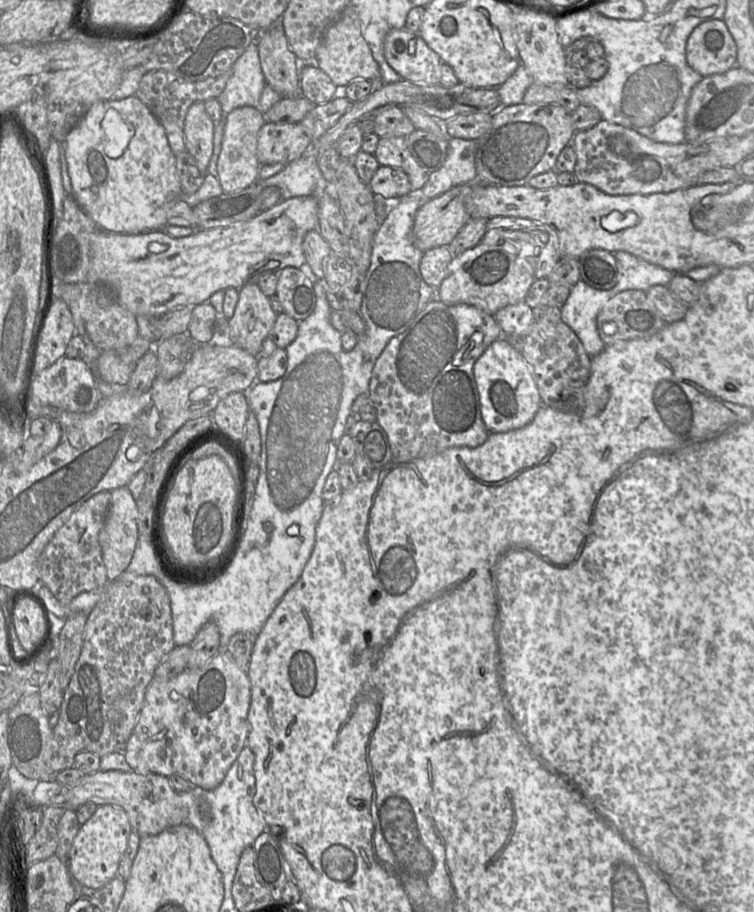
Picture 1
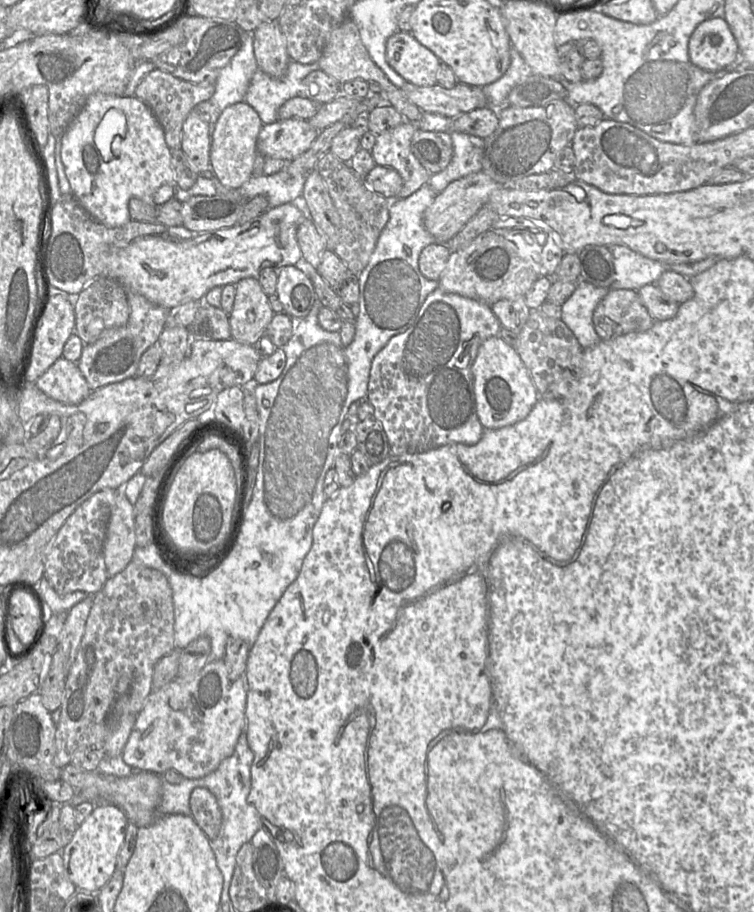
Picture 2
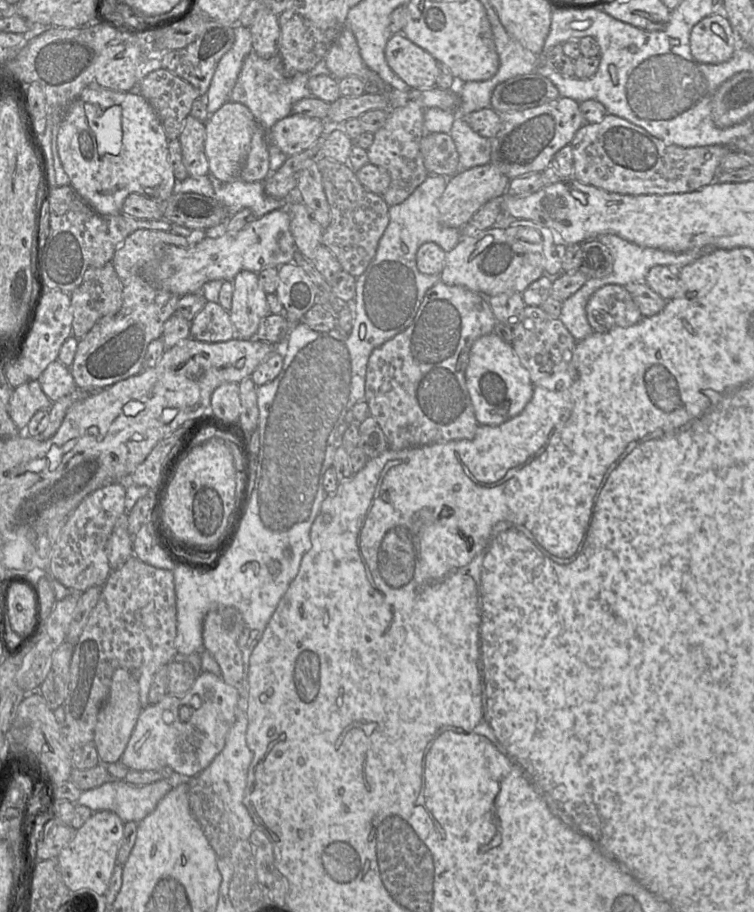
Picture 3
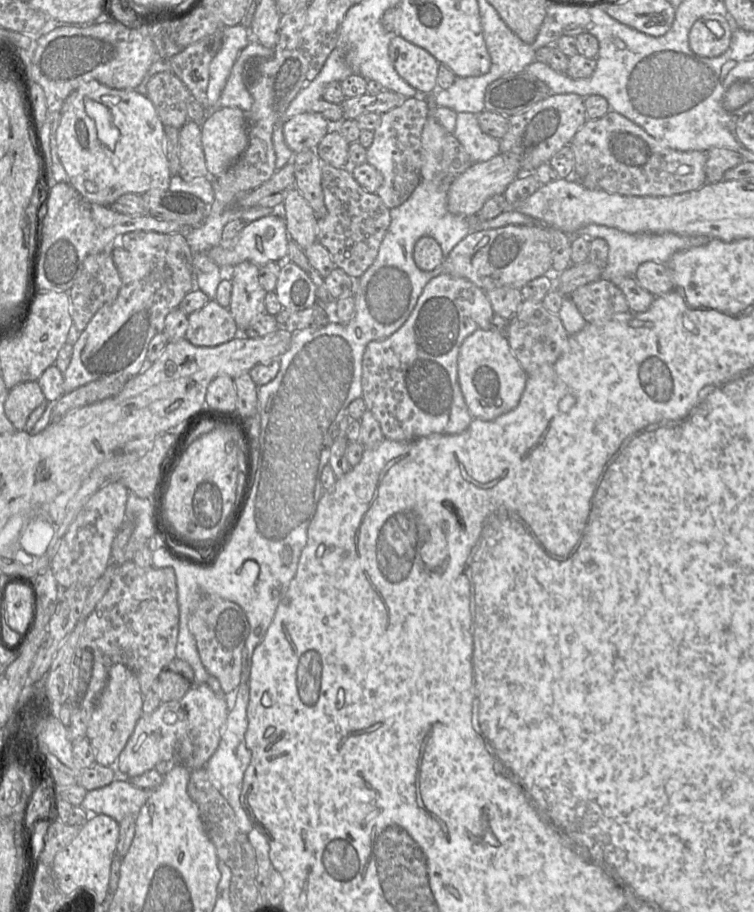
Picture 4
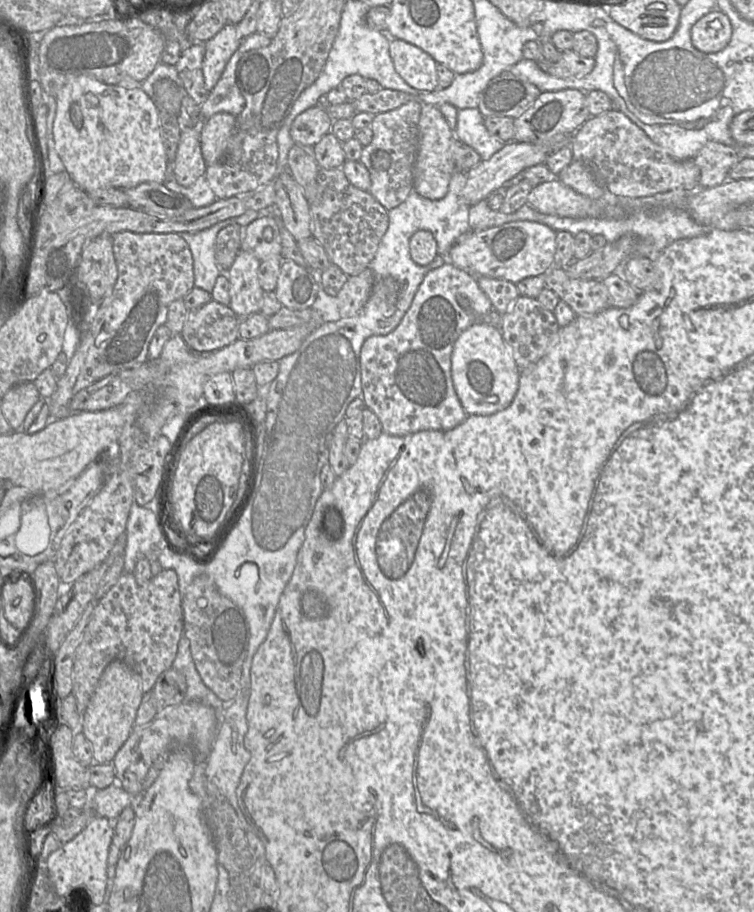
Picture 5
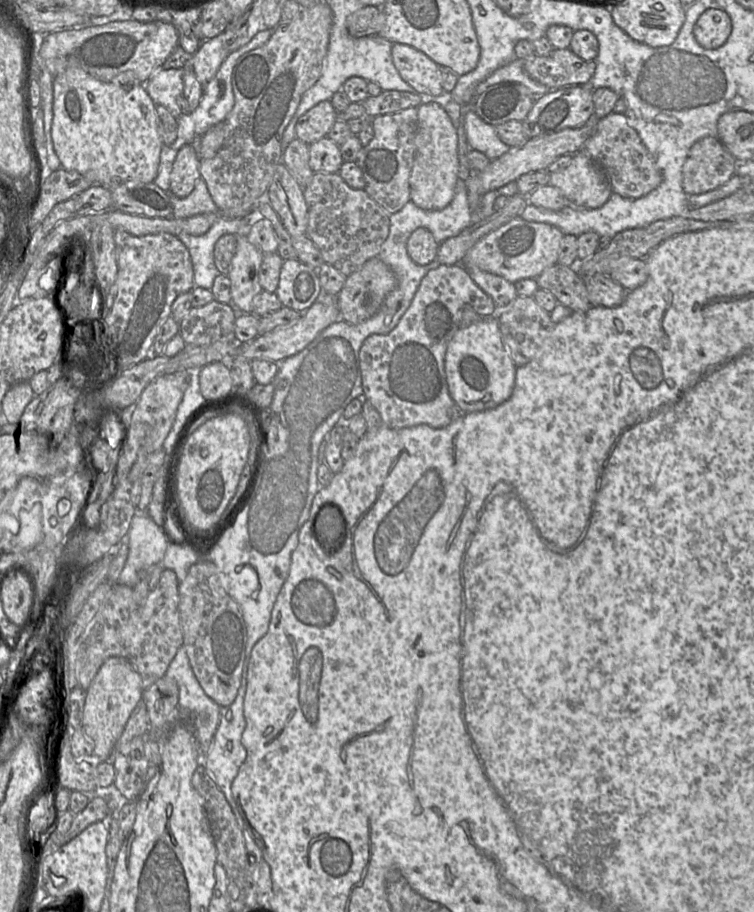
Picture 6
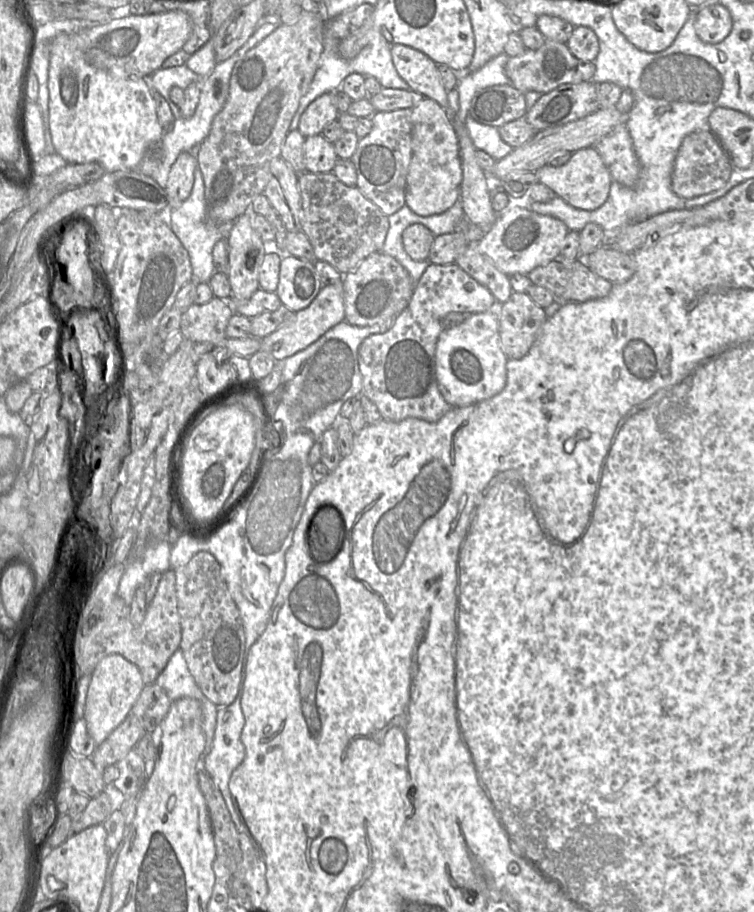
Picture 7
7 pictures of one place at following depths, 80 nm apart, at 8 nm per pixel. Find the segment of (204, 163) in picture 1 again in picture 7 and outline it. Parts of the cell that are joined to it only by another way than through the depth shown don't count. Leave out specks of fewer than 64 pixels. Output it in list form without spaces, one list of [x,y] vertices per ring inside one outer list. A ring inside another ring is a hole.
[[[188,151],[182,152],[173,163],[164,188],[168,207],[178,208],[191,194],[195,181],[197,158]]]

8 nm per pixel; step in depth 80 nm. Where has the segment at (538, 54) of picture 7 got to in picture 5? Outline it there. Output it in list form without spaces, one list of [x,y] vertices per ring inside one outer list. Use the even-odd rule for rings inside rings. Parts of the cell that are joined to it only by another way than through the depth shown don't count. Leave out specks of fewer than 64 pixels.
[[[573,50],[563,51],[561,58],[555,63],[544,59],[537,63],[545,73],[551,76],[576,79],[588,75],[595,66],[594,58],[580,56]]]

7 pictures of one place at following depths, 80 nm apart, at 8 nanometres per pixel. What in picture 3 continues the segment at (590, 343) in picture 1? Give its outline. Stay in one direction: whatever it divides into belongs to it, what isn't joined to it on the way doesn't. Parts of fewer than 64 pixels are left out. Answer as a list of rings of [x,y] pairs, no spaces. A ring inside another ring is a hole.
[[[588,279],[577,292],[562,302],[559,319],[577,342],[594,333],[587,320],[586,305],[592,294],[603,286],[605,281]]]

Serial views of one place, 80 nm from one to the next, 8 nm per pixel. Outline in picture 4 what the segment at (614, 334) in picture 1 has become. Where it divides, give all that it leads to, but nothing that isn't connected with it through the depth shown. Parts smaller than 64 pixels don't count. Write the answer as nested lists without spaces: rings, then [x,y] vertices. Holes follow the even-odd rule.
[[[598,279],[580,286],[565,298],[570,298],[573,301],[587,324],[602,324],[617,315],[631,312],[622,291],[608,280]]]

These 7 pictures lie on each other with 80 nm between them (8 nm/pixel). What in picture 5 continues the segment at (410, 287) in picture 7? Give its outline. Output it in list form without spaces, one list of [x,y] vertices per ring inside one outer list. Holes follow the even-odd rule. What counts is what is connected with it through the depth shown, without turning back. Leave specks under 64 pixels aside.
[[[370,267],[354,276],[348,276],[337,295],[337,305],[341,318],[356,316],[368,301],[373,286],[373,273]]]

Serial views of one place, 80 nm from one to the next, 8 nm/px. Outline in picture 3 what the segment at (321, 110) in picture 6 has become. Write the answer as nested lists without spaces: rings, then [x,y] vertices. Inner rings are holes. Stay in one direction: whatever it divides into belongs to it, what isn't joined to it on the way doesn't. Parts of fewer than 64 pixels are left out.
[[[289,115],[268,131],[268,145],[274,144],[287,157],[311,148],[329,128],[320,119]]]

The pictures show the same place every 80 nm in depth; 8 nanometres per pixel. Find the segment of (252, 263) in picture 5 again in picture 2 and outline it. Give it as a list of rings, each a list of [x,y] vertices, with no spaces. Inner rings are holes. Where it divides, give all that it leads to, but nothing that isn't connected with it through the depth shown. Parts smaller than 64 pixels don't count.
[[[254,277],[240,280],[235,289],[233,309],[228,315],[231,338],[242,344],[258,346],[275,314],[269,296]]]

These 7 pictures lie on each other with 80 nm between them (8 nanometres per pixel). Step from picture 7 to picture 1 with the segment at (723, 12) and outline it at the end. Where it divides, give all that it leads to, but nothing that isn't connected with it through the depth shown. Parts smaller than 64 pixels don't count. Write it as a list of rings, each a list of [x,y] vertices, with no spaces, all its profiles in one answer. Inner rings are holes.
[[[723,20],[705,21],[694,28],[686,44],[686,61],[702,77],[723,74],[737,65],[737,46]]]

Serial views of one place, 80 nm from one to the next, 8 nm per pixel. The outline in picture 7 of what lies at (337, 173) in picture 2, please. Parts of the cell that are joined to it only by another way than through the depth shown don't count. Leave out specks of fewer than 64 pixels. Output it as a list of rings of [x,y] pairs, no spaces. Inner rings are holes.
[[[308,171],[298,174],[298,184],[299,184],[299,191],[301,196],[301,231],[303,231],[303,233],[309,239],[309,242],[313,247],[314,254],[317,260],[322,260],[329,263],[330,265],[335,267],[342,275],[345,275],[348,272],[354,270],[360,264],[360,262],[364,260],[367,256],[369,256],[374,252],[381,251],[389,229],[388,216],[385,215],[376,204],[374,204],[372,201],[366,198],[362,194],[362,192],[358,189],[357,186],[345,185],[335,176],[333,172],[312,173]],[[346,208],[351,209],[354,213],[352,221],[344,220],[344,211]]]

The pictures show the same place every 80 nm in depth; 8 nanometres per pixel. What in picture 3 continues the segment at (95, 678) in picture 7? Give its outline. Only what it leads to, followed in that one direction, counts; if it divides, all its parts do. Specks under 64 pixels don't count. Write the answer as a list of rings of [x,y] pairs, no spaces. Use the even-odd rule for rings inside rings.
[[[123,668],[112,675],[109,696],[97,716],[93,744],[100,763],[107,765],[120,761],[130,736],[142,711],[139,700],[139,685],[134,676]]]

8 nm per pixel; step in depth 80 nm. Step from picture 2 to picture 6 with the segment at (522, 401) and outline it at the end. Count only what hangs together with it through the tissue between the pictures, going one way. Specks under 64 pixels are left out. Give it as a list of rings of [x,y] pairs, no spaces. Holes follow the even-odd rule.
[[[496,316],[458,329],[447,345],[444,364],[449,393],[463,413],[497,407],[509,399],[515,387],[517,366],[509,356]]]

